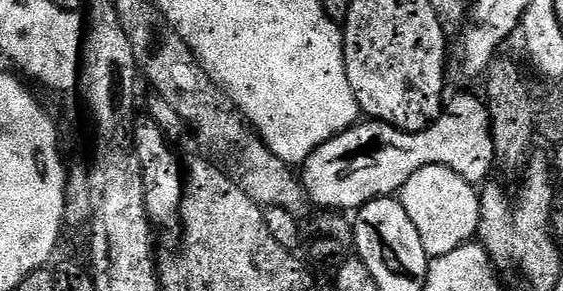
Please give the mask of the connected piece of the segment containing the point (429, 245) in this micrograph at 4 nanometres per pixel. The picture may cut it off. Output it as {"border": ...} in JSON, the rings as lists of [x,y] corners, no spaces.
{"border":[[[439,165],[419,169],[419,173],[411,176],[401,188],[401,205],[419,231],[423,249],[430,257],[451,253],[451,249],[459,249],[476,236],[483,214],[477,191],[478,188],[459,177],[459,173]]]}

